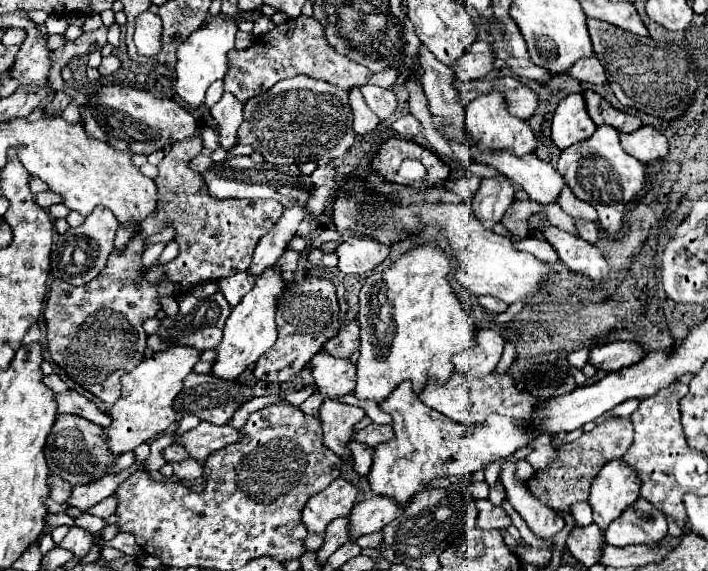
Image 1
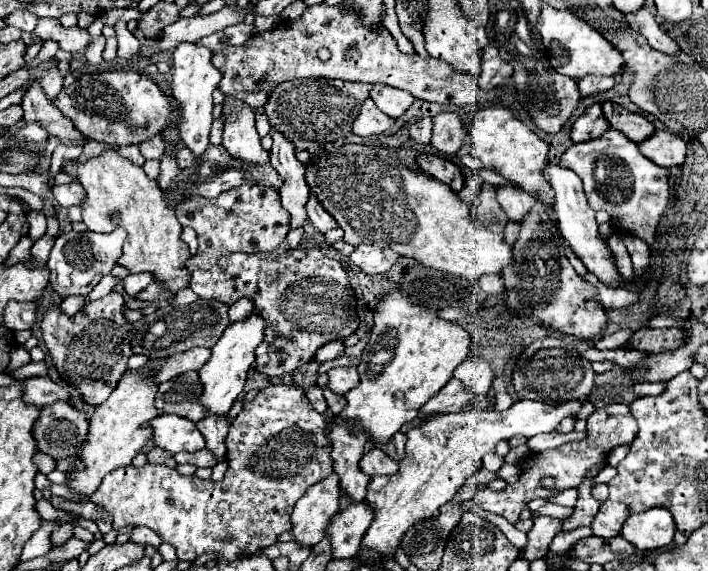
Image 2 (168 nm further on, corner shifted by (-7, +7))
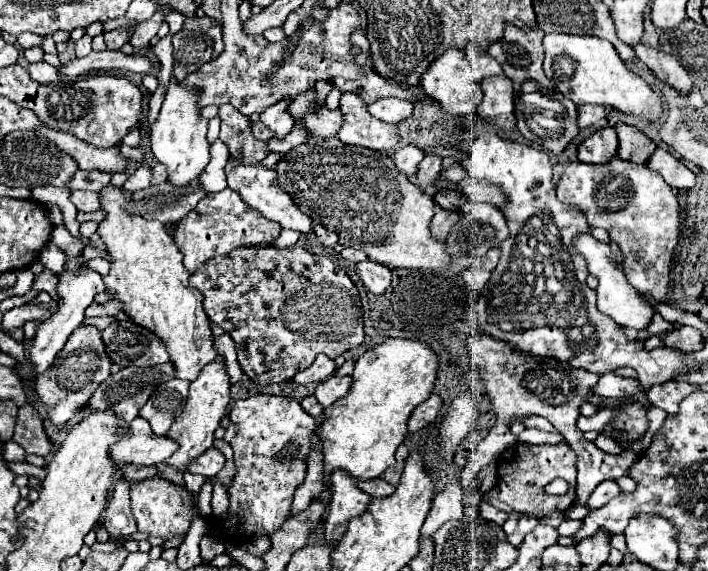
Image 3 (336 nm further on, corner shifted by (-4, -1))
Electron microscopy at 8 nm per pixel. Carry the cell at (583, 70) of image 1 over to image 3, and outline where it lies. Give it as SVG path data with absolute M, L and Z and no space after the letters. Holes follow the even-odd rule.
M584 104L578 108L578 126L580 128L588 128L594 126L598 120L602 120L606 116L606 108L604 106L590 106Z

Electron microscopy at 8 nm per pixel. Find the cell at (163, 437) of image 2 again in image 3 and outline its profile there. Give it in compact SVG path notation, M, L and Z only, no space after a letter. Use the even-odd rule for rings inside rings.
M136 418L130 424L120 422L118 434L120 440L110 448L110 454L118 464L156 466L170 458L174 450L178 450L176 442L170 442L170 438L166 436L154 434L144 418Z

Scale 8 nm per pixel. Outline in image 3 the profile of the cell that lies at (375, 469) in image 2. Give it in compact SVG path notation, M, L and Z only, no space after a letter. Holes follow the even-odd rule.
M370 478L370 480L356 480L360 490L366 490L370 496L390 496L396 488L390 486L384 478Z

